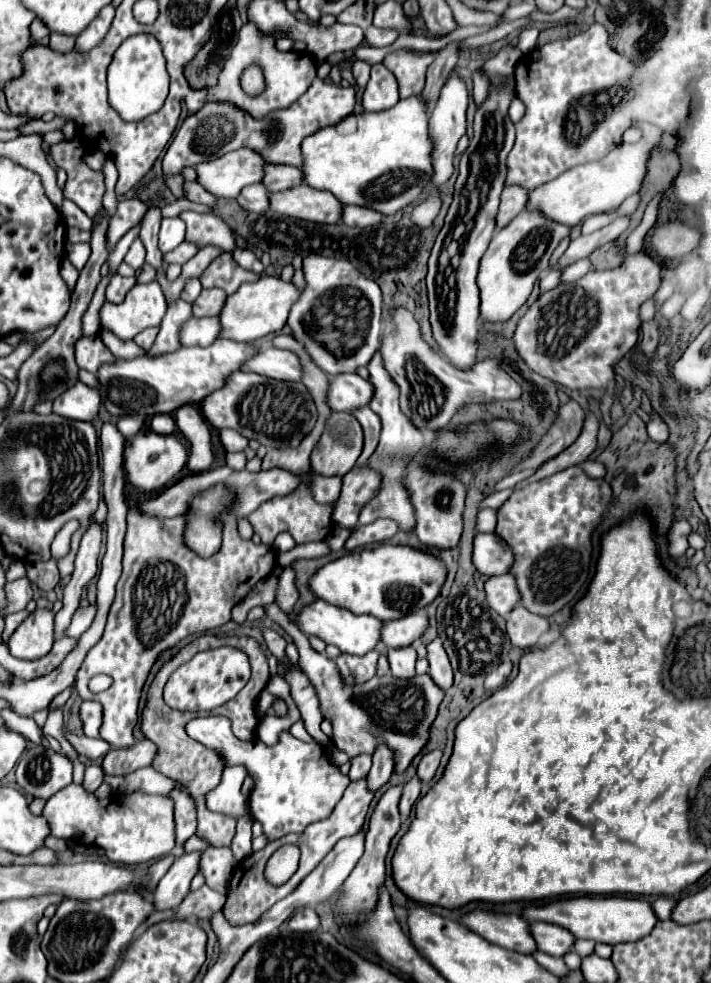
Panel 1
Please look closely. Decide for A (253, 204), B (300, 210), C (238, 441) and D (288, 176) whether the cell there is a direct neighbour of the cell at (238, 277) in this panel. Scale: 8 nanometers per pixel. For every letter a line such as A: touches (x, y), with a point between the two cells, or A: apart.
A: apart
B: apart
C: apart
D: apart

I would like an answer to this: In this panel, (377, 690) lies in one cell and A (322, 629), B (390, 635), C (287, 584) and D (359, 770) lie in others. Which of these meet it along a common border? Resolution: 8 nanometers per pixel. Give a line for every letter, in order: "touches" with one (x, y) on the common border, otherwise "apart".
A: touches (298, 627)
B: apart
C: touches (282, 609)
D: touches (361, 754)

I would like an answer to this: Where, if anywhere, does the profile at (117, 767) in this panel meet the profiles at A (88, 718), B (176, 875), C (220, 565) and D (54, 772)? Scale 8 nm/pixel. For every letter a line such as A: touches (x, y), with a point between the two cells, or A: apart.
A: apart
B: apart
C: touches (124, 746)
D: apart

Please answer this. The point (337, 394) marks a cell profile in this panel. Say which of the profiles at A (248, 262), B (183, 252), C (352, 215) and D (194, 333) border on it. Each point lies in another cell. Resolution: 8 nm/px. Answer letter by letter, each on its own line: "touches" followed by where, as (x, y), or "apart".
A: apart
B: apart
C: apart
D: apart

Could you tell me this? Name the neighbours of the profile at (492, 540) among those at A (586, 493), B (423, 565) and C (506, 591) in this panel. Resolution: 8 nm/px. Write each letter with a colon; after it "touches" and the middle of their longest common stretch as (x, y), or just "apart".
A: touches (508, 548)
B: apart
C: touches (495, 574)

